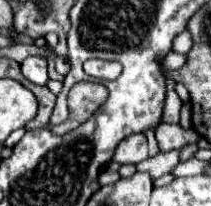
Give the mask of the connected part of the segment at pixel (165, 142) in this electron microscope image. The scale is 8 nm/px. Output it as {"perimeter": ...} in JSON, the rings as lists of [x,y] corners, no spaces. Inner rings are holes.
{"perimeter":[[[160,123],[156,127],[156,141],[160,145],[160,151],[170,151],[170,149],[182,149],[190,143],[194,129],[184,129],[180,125],[170,125],[170,123]]]}

